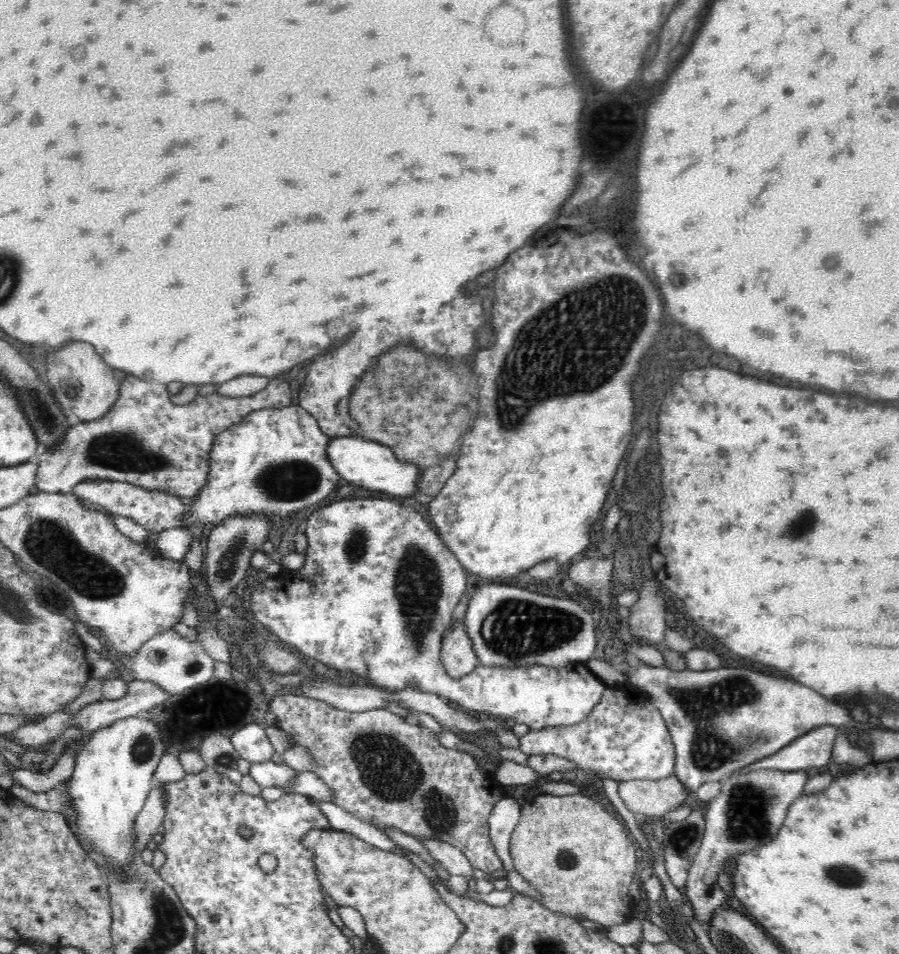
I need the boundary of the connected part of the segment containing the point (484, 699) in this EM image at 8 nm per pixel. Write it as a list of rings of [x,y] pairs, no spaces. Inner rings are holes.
[[[388,498],[342,500],[314,510],[308,516],[303,533],[308,540],[303,567],[284,571],[262,582],[251,594],[250,610],[255,622],[304,656],[316,658],[337,671],[353,672],[360,680],[369,680],[373,686],[398,691],[419,688],[446,701],[452,700],[466,709],[527,724],[534,730],[582,722],[600,702],[608,686],[594,676],[585,663],[558,668],[479,664],[459,679],[446,673],[440,661],[443,636],[450,626],[452,611],[466,592],[469,573],[417,505],[409,503],[403,506]]]

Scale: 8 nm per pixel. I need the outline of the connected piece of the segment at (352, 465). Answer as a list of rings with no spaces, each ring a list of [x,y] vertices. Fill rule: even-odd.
[[[355,436],[334,438],[328,443],[326,448],[328,459],[332,467],[338,471],[344,482],[359,484],[370,490],[380,490],[394,496],[406,496],[410,498],[418,494],[418,482],[422,470],[416,464],[410,462],[400,462],[396,460],[394,452],[388,446],[382,446],[378,442],[370,442],[366,438]]]

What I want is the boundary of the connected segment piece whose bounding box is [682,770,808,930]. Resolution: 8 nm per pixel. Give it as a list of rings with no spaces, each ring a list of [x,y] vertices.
[[[752,770],[745,774],[738,772],[726,780],[722,780],[721,792],[708,804],[706,812],[706,828],[704,830],[704,839],[696,858],[689,870],[687,882],[682,891],[684,899],[692,907],[694,920],[704,925],[708,930],[712,923],[712,916],[716,914],[719,908],[724,907],[724,898],[726,894],[718,885],[718,874],[724,872],[726,864],[734,860],[740,854],[752,853],[756,851],[760,844],[771,842],[778,834],[780,826],[784,824],[784,819],[789,814],[790,806],[804,795],[804,785],[808,780],[806,772],[778,772],[778,770]]]

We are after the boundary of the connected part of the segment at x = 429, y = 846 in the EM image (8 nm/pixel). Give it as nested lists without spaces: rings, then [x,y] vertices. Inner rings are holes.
[[[426,840],[419,843],[430,853],[432,859],[436,859],[449,874],[462,875],[466,880],[476,880],[472,871],[472,863],[454,846],[438,840]]]

